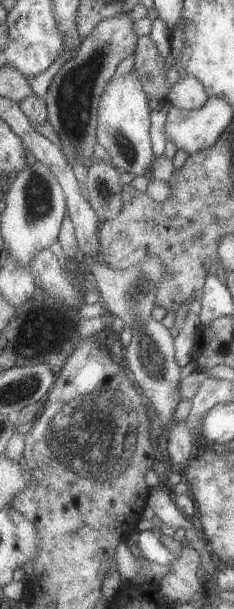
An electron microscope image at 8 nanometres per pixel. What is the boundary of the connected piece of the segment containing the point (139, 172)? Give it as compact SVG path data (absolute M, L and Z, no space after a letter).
M130 71L126 75L112 75L111 79L107 81L107 85L103 87L103 93L99 97L97 107L97 121L96 121L96 143L105 149L107 160L117 170L121 170L127 177L143 176L147 167L151 166L154 159L151 142L149 139L149 113L152 106L141 89L137 77Z

